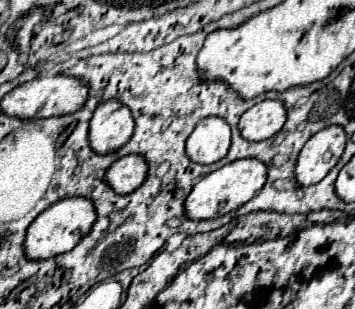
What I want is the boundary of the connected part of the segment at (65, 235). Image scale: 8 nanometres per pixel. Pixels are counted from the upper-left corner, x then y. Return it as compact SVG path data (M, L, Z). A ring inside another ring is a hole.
M67 198L67 200L61 200L53 206L49 206L27 228L27 236L25 236L25 244L23 244L25 256L29 260L47 260L47 258L73 250L75 244L81 240L81 236L91 230L95 220L97 220L95 208L93 208L91 200L87 200L87 198Z

